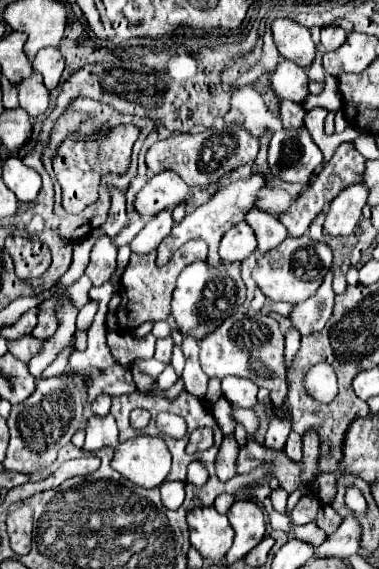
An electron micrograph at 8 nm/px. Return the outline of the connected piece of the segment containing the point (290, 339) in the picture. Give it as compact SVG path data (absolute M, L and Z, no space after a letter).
M287 330L287 334L285 334L285 366L287 368L293 364L293 358L295 358L297 350L299 350L299 340L301 340L299 332Z

